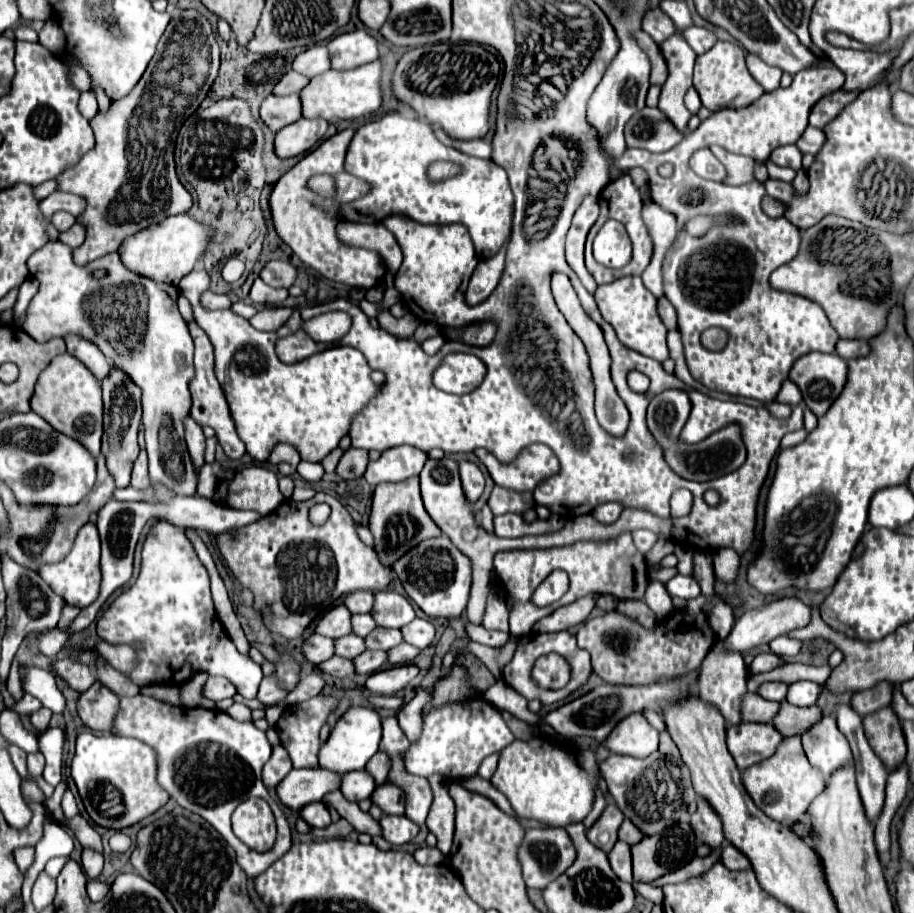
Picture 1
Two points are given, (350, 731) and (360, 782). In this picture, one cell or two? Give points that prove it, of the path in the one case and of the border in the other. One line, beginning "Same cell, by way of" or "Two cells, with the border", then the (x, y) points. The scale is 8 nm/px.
Two cells, with the border (341, 777), (344, 776), (344, 774), (353, 772), (354, 770), (365, 769)

